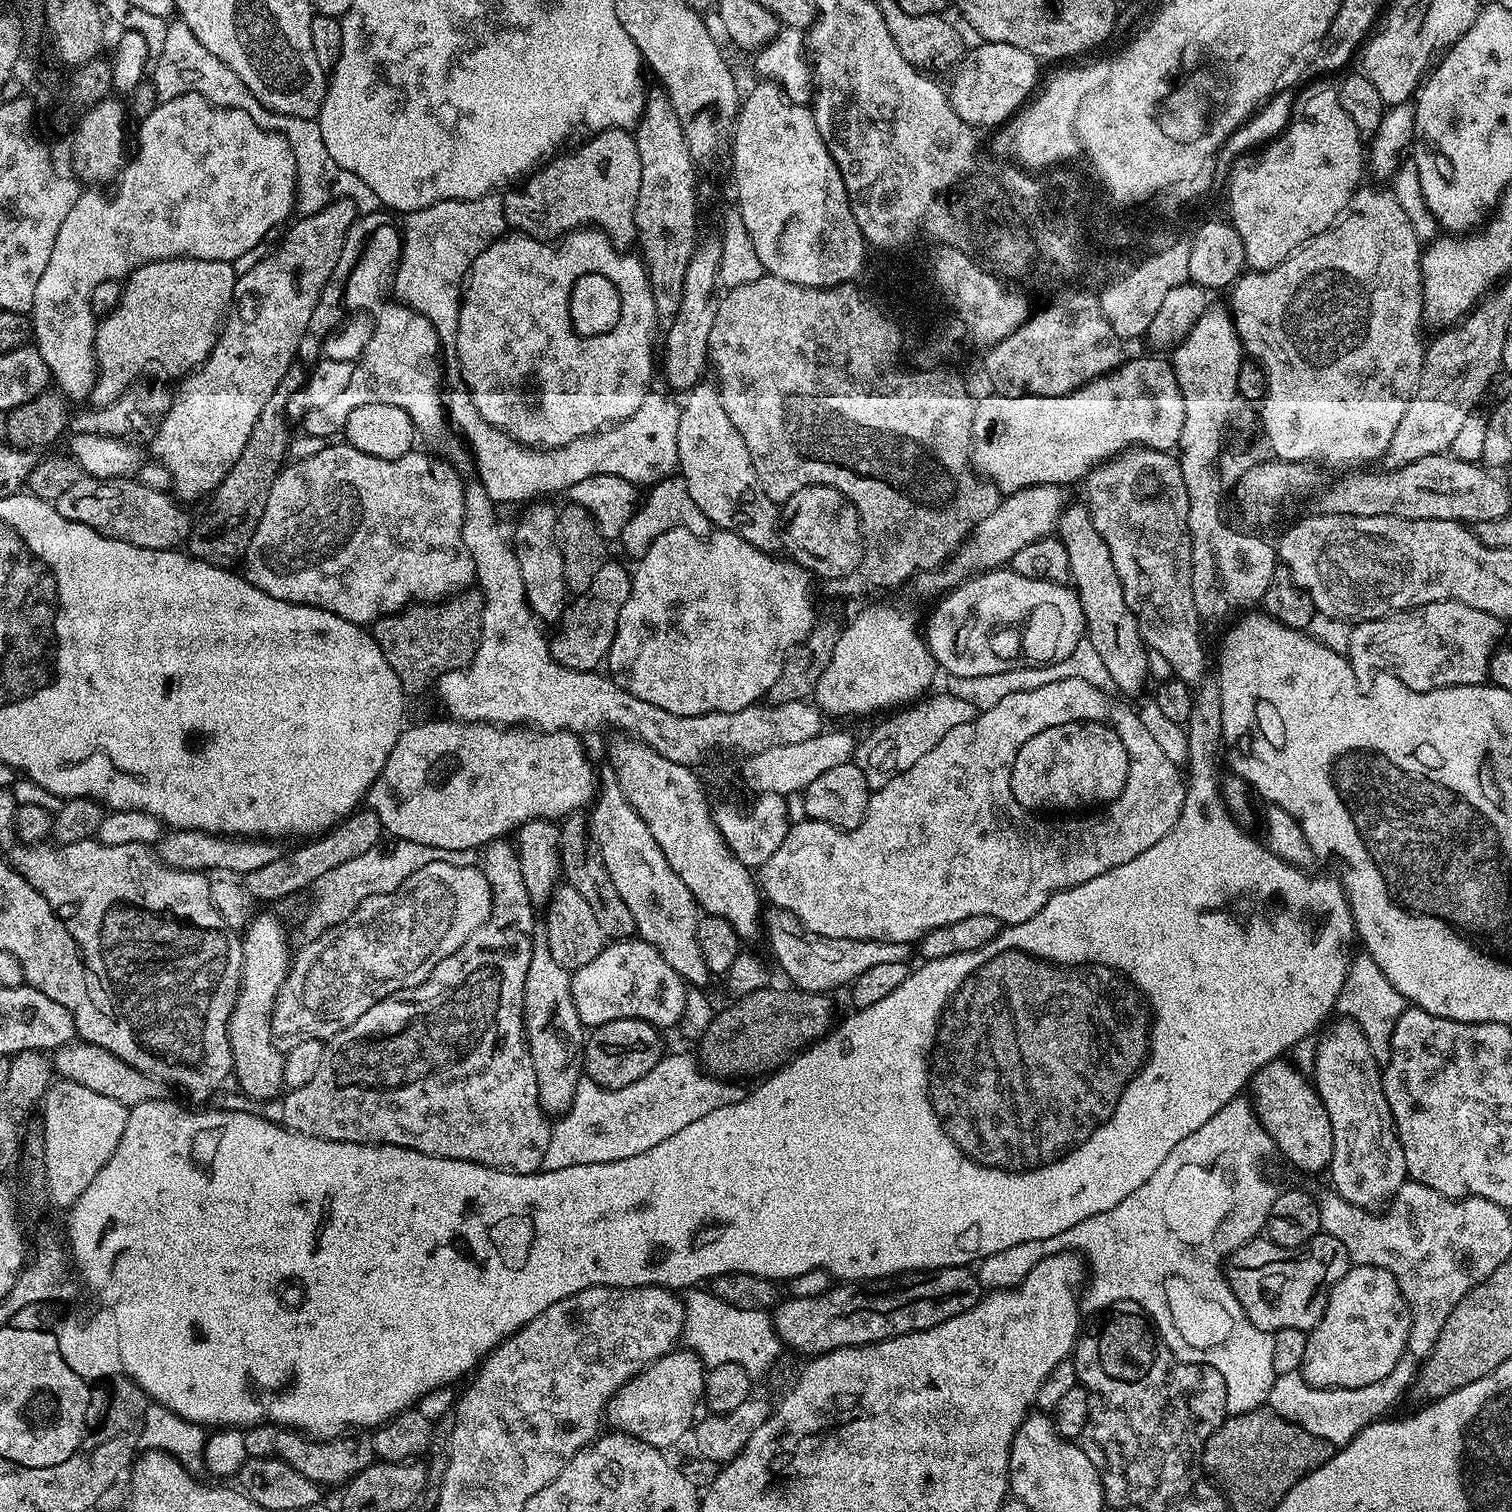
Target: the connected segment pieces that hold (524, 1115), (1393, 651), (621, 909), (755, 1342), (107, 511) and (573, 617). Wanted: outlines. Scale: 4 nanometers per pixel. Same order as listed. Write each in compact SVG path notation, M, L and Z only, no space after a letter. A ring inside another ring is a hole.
M524 910L514 912L516 918L510 926L510 932L496 934L502 938L502 946L494 948L490 952L490 972L486 972L484 980L478 976L480 972L472 972L472 966L464 966L456 956L450 956L444 961L443 970L437 971L435 976L439 980L446 982L444 992L436 996L436 1000L424 1000L424 1004L410 1004L406 998L393 998L390 1000L380 1000L371 1007L370 1010L344 1030L343 1039L347 1039L344 1046L333 1060L332 1064L327 1063L320 1075L313 1078L301 1088L291 1090L283 1097L284 1117L282 1123L284 1127L292 1129L294 1132L301 1132L314 1138L323 1140L337 1140L338 1142L350 1142L351 1144L397 1144L410 1150L418 1150L422 1154L431 1156L445 1156L455 1160L465 1160L475 1164L484 1164L488 1168L502 1168L513 1172L539 1172L543 1162L543 1155L546 1154L547 1146L550 1144L553 1125L548 1122L549 1113L545 1111L544 1105L540 1103L540 1092L538 1078L535 1077L534 1062L529 1052L528 1037L525 1035L524 1024L524 987L526 986L527 970L530 968L532 956L533 933L538 928L538 920L534 914L524 914ZM478 976L480 988L474 986L474 978ZM490 986L498 986L498 996L496 996L496 1006L494 1010L484 1010L484 998L470 998L472 990L490 990ZM444 1008L452 1008L452 1016L444 1020L444 1016L436 1016L436 1012L444 1012Z
M1443 600L1426 606L1407 608L1404 612L1391 612L1381 620L1362 620L1351 625L1346 655L1354 670L1354 678L1367 682L1375 672L1389 672L1405 688L1415 692L1433 692L1439 688L1453 688L1467 684L1483 684L1489 679L1487 665L1501 643L1500 635L1506 628L1505 621L1497 616L1474 610L1462 602Z
M587 815L565 816L560 824L560 865L565 883L570 888L577 890L578 894L589 903L594 918L598 921L598 926L602 928L607 939L627 939L635 933L636 924L633 922L633 914L627 909L626 902L615 889L614 882L607 873L601 851L593 842Z
M692 1290L684 1300L684 1330L687 1347L695 1352L708 1368L734 1362L742 1366L753 1378L760 1378L782 1351L776 1327L768 1312L742 1310L722 1302L710 1290Z
M81 475L80 480L63 491L54 503L62 518L90 526L90 530L106 538L130 542L130 546L142 546L146 550L179 549L187 545L194 527L194 516L192 520L191 514L184 509L187 507L175 495L151 489L136 478L97 480L94 476Z
M605 562L594 578L590 594L581 595L565 607L556 633L548 641L550 654L570 670L595 672L607 661L608 652L618 630L618 616L632 593L632 572L620 564Z

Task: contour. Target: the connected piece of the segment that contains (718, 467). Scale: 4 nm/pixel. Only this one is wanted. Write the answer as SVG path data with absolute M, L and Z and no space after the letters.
M701 379L687 393L686 399L678 422L678 472L689 487L695 505L712 526L741 536L758 550L775 553L780 544L776 537L780 528L776 521L777 501L769 498L756 477L752 452L722 406L719 387L711 379Z

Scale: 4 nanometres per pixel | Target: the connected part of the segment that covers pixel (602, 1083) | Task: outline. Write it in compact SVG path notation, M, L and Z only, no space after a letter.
M615 1020L591 1029L586 1040L586 1076L599 1088L625 1088L644 1076L651 1076L654 1066L666 1054L660 1041L661 1029L645 1020Z

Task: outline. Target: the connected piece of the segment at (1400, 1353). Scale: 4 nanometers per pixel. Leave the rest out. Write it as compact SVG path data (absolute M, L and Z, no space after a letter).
M1378 1266L1349 1267L1346 1275L1333 1286L1322 1318L1308 1333L1306 1356L1302 1358L1300 1375L1315 1388L1357 1388L1370 1386L1378 1378L1386 1378L1408 1350L1408 1335L1412 1325L1412 1312L1406 1298L1390 1270Z

